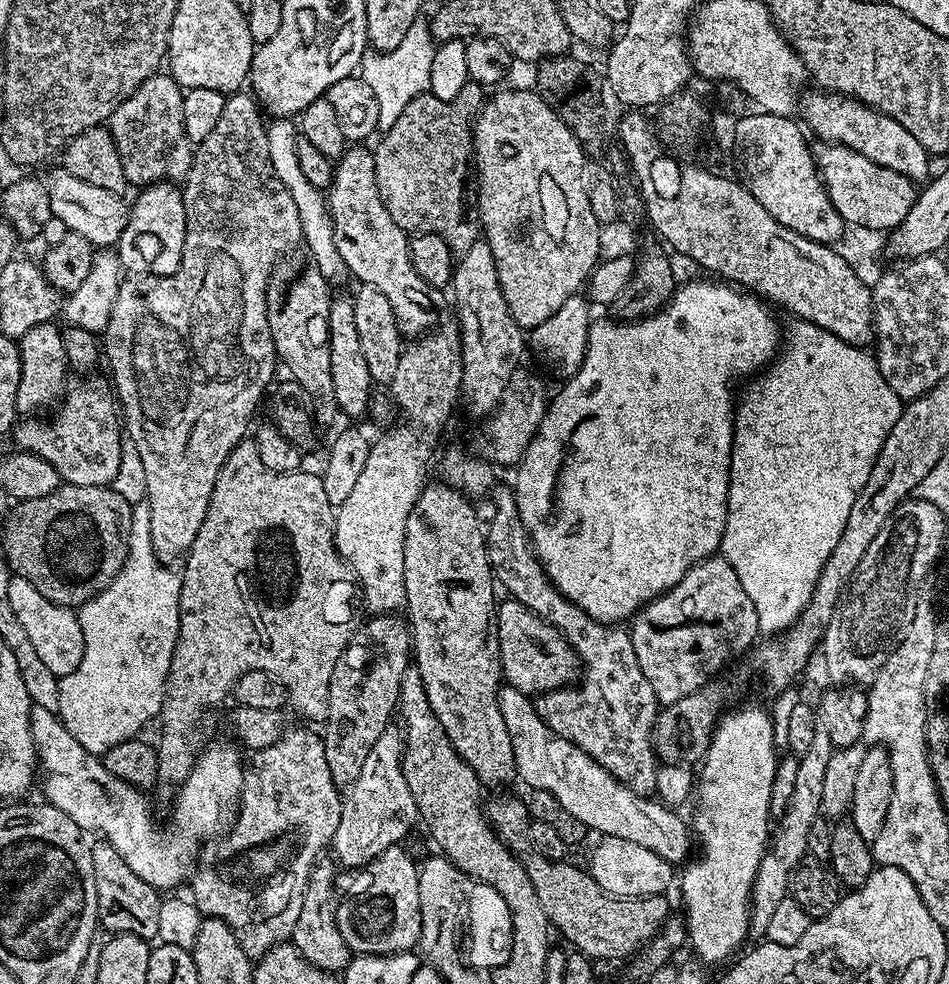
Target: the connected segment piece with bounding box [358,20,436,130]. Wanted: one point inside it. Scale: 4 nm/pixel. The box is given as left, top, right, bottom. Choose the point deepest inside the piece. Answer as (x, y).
(396, 77)

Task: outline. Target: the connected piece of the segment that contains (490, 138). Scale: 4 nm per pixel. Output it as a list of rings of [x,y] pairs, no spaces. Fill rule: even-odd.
[[[516,88],[513,92],[500,92],[497,96],[489,95],[484,107],[476,115],[472,126],[472,151],[474,153],[474,184],[478,189],[478,211],[482,240],[490,246],[490,254],[494,254],[494,266],[498,270],[498,282],[502,286],[502,294],[506,298],[506,306],[519,328],[531,330],[542,325],[548,318],[561,309],[568,298],[579,293],[587,285],[589,276],[600,260],[599,232],[601,224],[590,211],[590,198],[586,198],[586,190],[582,186],[582,166],[586,159],[583,146],[574,138],[570,126],[558,118],[552,105],[539,91],[527,92],[524,88]]]

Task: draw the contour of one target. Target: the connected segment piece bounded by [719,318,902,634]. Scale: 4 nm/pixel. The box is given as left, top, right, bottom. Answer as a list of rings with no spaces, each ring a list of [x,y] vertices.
[[[796,318],[791,322],[793,324],[786,328],[786,335],[782,340],[783,351],[767,365],[766,371],[760,374],[765,376],[757,375],[751,381],[753,384],[741,396],[739,393],[734,404],[732,457],[728,463],[728,513],[719,551],[719,555],[723,556],[726,562],[730,562],[730,566],[734,566],[734,574],[738,574],[742,590],[746,590],[750,602],[754,602],[754,610],[758,610],[758,626],[764,634],[784,633],[810,602],[822,568],[826,566],[826,560],[830,558],[834,546],[838,546],[838,538],[842,538],[842,529],[846,527],[850,506],[854,506],[854,498],[858,498],[862,486],[866,486],[866,478],[870,478],[870,470],[874,470],[874,462],[882,450],[882,442],[886,442],[890,430],[894,430],[894,422],[898,422],[902,411],[902,399],[884,381],[871,351],[848,344],[833,332],[819,328],[817,324],[811,324],[808,320]]]

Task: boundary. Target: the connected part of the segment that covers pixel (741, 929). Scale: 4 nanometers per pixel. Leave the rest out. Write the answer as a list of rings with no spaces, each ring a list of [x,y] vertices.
[[[740,708],[737,712],[732,711],[725,711],[721,715],[716,731],[712,733],[712,741],[702,760],[704,769],[701,772],[699,770],[698,783],[694,788],[696,817],[690,820],[690,828],[698,841],[700,857],[696,861],[693,859],[683,869],[684,877],[681,880],[679,877],[678,880],[678,888],[680,884],[680,892],[684,895],[682,916],[686,921],[687,943],[690,946],[692,944],[693,950],[705,960],[705,965],[720,964],[728,959],[731,961],[741,951],[740,943],[749,939],[752,887],[758,874],[758,866],[770,843],[770,790],[774,786],[778,759],[778,728],[772,725],[772,720],[764,708]]]

